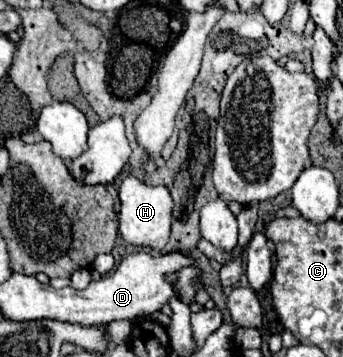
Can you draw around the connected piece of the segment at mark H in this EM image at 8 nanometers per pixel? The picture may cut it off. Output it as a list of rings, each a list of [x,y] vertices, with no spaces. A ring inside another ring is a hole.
[[[128,176],[118,190],[118,196],[122,206],[118,215],[119,232],[132,246],[146,246],[156,252],[160,252],[168,238],[170,238],[171,225],[173,222],[172,196],[166,186],[148,186],[140,182],[136,176]]]

